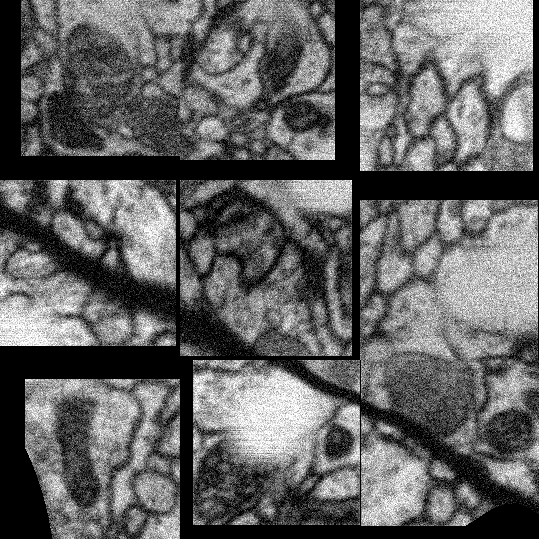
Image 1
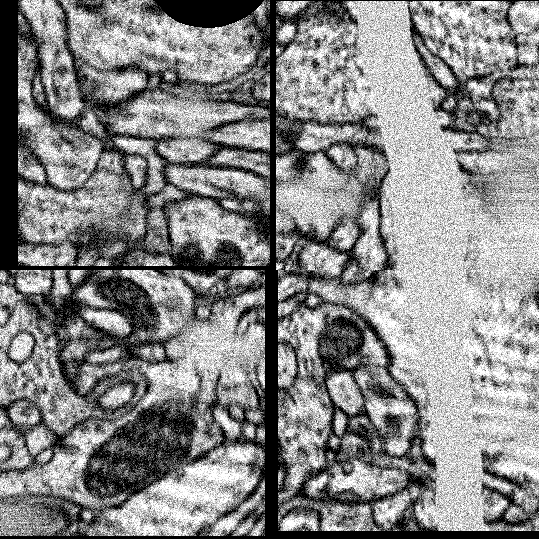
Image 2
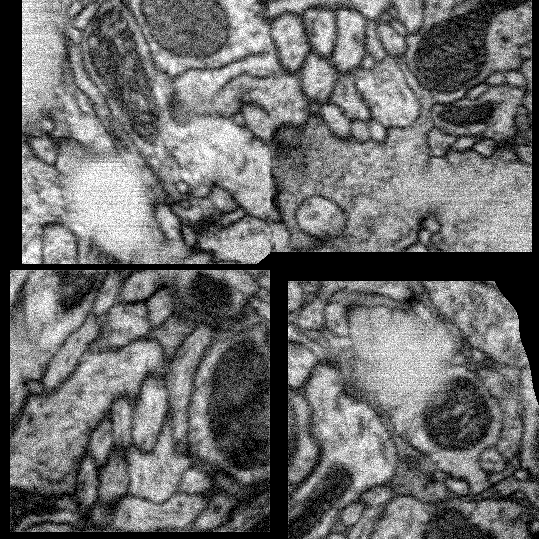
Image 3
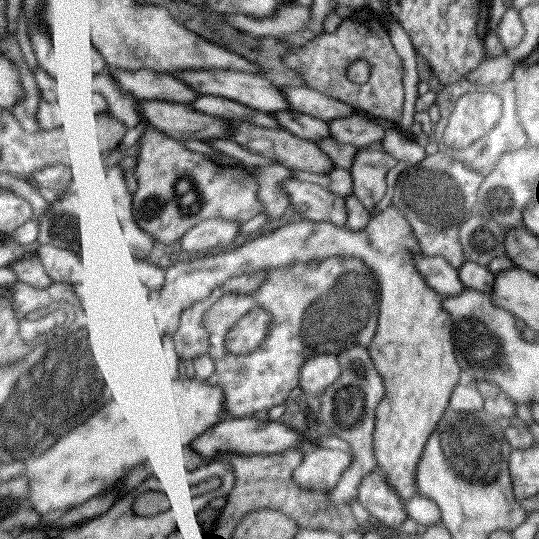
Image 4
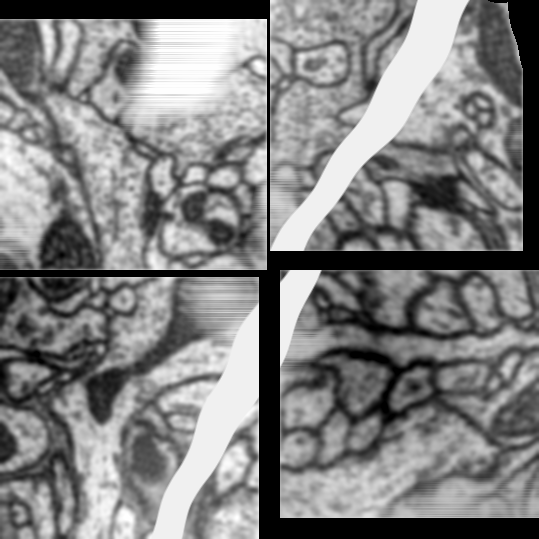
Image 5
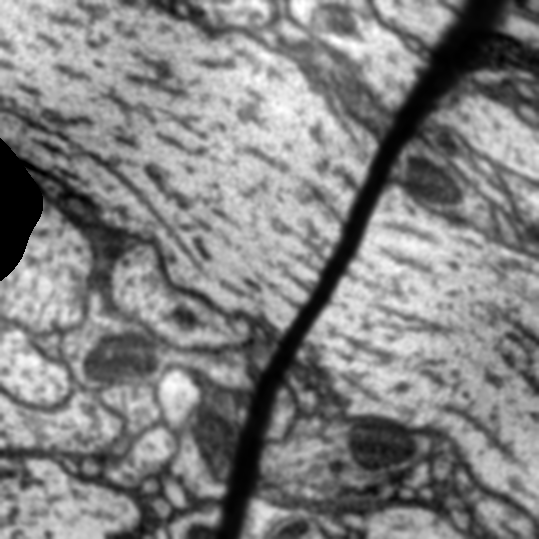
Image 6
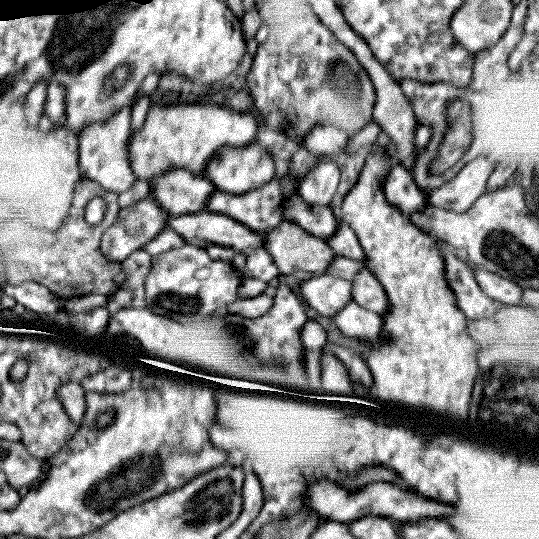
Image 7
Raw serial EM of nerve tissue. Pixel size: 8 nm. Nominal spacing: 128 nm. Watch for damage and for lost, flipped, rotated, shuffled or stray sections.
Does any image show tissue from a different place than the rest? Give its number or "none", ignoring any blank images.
6

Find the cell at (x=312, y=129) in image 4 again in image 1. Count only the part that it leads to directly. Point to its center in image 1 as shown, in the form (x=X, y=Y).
(x=448, y=222)

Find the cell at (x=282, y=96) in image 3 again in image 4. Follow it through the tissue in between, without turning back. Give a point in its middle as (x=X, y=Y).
(x=132, y=38)

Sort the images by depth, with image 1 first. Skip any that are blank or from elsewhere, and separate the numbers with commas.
1, 4, 2, 7, 5, 3

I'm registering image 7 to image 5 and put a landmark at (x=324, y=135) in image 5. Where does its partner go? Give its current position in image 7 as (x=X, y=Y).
(x=82, y=247)

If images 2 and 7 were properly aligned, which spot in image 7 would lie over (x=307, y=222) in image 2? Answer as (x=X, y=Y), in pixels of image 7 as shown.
(x=278, y=256)

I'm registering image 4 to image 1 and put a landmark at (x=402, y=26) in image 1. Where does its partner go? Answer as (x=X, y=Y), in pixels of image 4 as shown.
(x=52, y=127)

